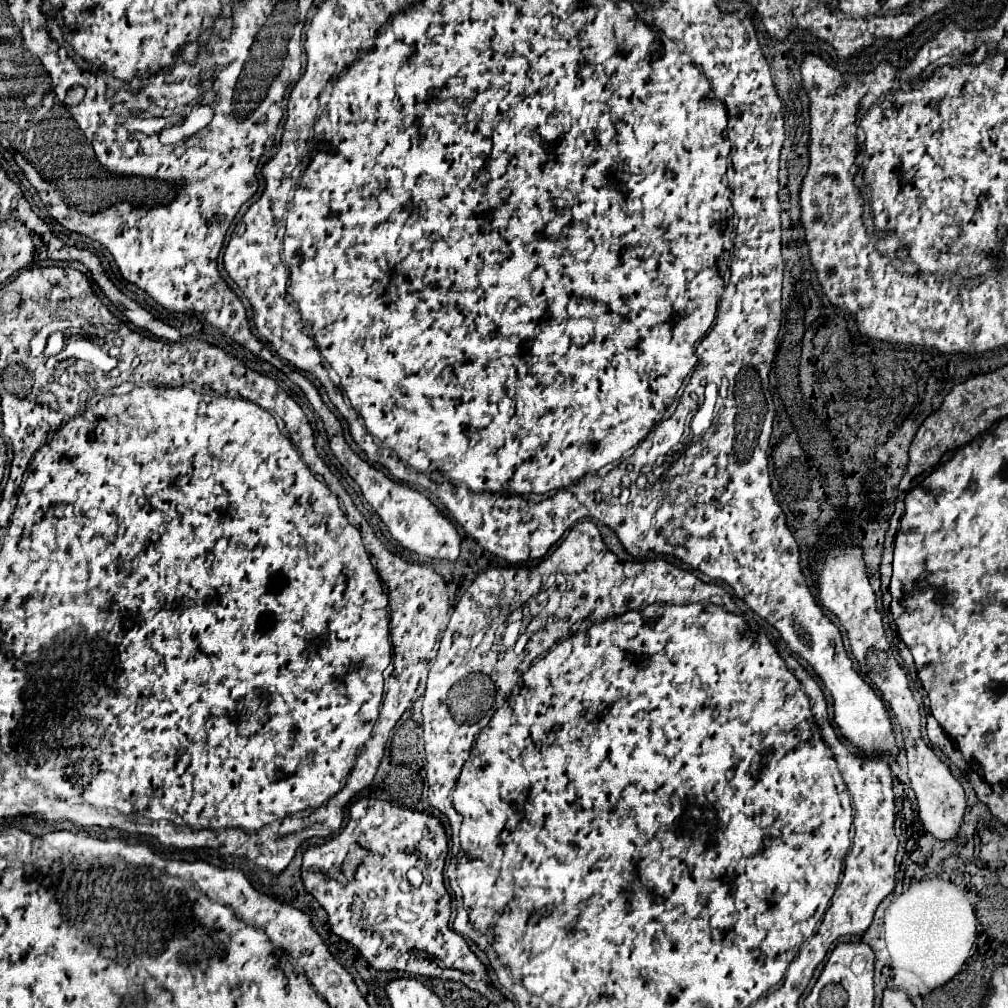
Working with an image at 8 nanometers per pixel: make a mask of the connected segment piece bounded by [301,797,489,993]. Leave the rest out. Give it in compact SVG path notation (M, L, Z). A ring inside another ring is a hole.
M361 797L357 799L351 809L349 809L349 823L345 825L345 829L321 843L321 845L311 845L305 853L303 853L303 865L301 865L301 879L303 879L303 885L305 889L321 903L321 907L329 913L329 923L331 923L331 929L335 935L343 937L347 943L351 943L355 949L359 949L359 953L369 961L369 965L373 965L377 971L403 971L403 973L409 973L409 975L425 975L425 977L439 977L443 981L459 981L463 983L465 987L473 989L473 991L479 991L481 993L481 981L489 981L489 975L487 975L487 969L485 965L477 959L477 955L469 949L467 941L453 933L449 929L449 917L451 917L451 897L443 885L443 865L445 865L445 857L447 857L447 837L445 837L445 829L441 825L441 821L433 815L427 817L427 813L417 813L413 809L407 809L407 807L395 807L391 805L389 801L381 801L381 799L375 799L375 797ZM411 865L419 867L423 871L423 883L421 887L411 887L409 891L401 891L399 887L399 879L395 879L395 873L405 873Z

